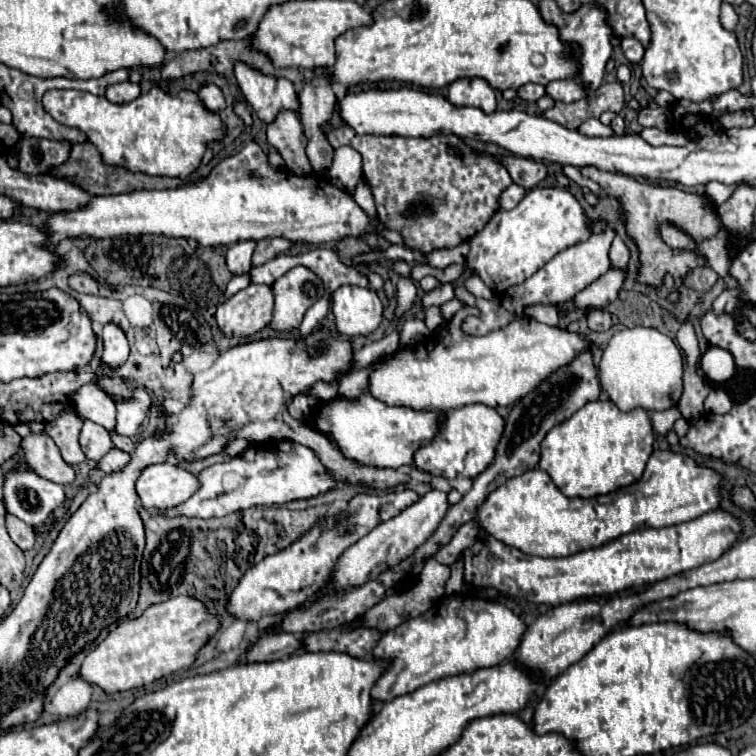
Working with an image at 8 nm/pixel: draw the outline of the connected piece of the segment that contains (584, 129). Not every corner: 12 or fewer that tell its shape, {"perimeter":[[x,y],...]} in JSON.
{"perimeter":[[597,118],[579,126],[585,136],[617,136],[611,126]]}

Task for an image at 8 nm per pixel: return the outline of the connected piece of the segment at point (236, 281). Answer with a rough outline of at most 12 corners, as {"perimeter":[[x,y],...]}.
{"perimeter":[[249,273],[234,276],[225,294],[232,296],[250,284]]}

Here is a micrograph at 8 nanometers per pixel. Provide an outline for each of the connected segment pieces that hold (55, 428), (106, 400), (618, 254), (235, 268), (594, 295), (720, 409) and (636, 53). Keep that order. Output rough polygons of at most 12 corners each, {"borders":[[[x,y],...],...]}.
{"borders":[[[63,412],[47,424],[61,456],[69,464],[85,460],[79,434],[83,420]],[[97,384],[73,394],[85,420],[115,428],[115,404]],[[613,242],[613,266],[627,266],[631,250],[625,242]],[[255,240],[229,248],[227,266],[233,274],[251,268]],[[611,268],[573,302],[579,310],[617,300],[627,270]],[[721,388],[711,390],[705,410],[725,414],[733,408],[729,394]],[[623,38],[629,62],[641,62],[645,48],[637,38]]]}

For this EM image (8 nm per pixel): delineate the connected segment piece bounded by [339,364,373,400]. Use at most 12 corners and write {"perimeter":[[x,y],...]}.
{"perimeter":[[373,366],[347,374],[339,382],[339,396],[363,396],[369,390]]}

